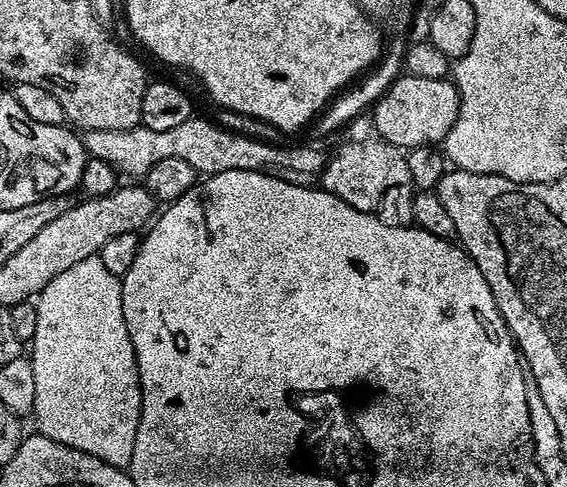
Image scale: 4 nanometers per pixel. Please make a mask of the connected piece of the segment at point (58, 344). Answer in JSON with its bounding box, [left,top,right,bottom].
[31,255,141,469]

